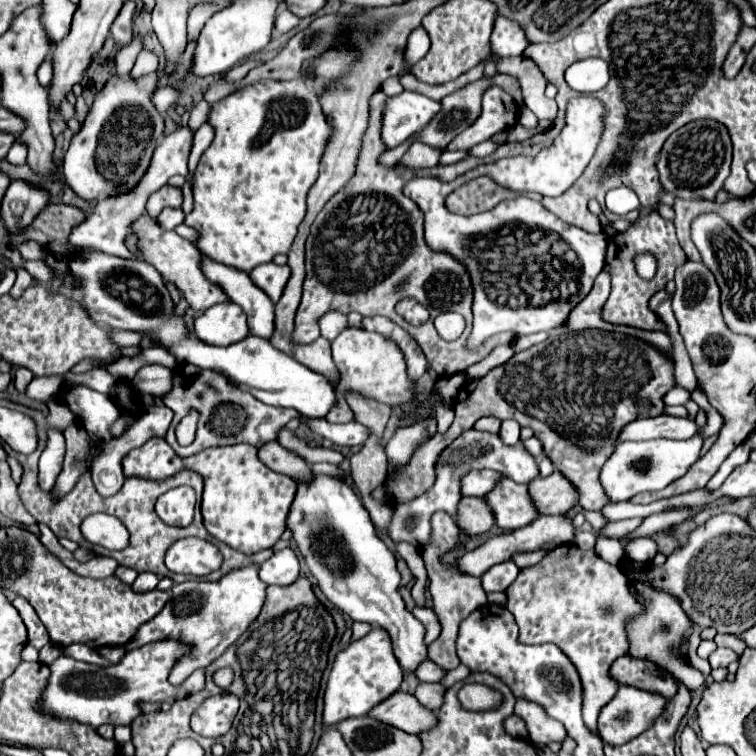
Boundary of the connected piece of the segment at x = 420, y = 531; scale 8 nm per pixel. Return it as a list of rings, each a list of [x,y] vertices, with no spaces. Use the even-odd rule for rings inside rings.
[[[466,429],[464,433],[460,433],[460,437],[456,437],[438,457],[436,461],[436,481],[434,485],[420,497],[406,501],[402,505],[392,505],[394,513],[392,513],[392,521],[388,527],[388,537],[394,543],[410,543],[414,547],[426,547],[430,543],[430,535],[432,535],[432,525],[430,519],[434,515],[434,511],[446,511],[454,521],[456,521],[456,513],[458,513],[458,503],[460,503],[460,481],[466,473],[474,471],[474,469],[492,469],[492,467],[504,467],[504,475],[510,479],[518,479],[520,483],[530,483],[534,477],[538,477],[538,465],[534,461],[534,457],[526,451],[524,443],[518,441],[516,445],[506,445],[502,443],[498,433],[486,433],[486,431],[478,431],[478,429]],[[408,515],[416,515],[416,527],[412,531],[408,531],[404,527],[404,521]]]

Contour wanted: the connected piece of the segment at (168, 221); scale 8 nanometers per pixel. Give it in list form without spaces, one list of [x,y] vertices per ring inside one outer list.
[[[164,209],[158,215],[158,223],[164,229],[176,229],[178,225],[184,223],[184,211],[182,209]]]

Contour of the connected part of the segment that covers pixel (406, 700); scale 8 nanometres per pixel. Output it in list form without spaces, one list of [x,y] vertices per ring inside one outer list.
[[[402,691],[388,697],[388,701],[376,705],[370,717],[376,717],[392,727],[404,729],[406,733],[414,733],[414,735],[430,731],[438,723],[438,717],[432,709],[424,707],[414,695]]]

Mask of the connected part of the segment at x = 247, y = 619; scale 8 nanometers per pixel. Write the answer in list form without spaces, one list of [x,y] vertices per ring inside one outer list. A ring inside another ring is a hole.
[[[248,563],[246,567],[232,569],[222,579],[210,583],[210,581],[186,581],[180,585],[174,585],[170,591],[168,605],[148,623],[144,623],[136,635],[126,643],[126,649],[136,649],[146,643],[158,641],[158,639],[180,639],[184,643],[190,643],[194,651],[188,657],[182,657],[180,663],[176,663],[176,669],[170,673],[170,683],[182,685],[192,671],[210,665],[220,653],[224,653],[250,625],[256,621],[256,617],[262,611],[262,605],[266,601],[266,587],[260,577],[258,569],[260,565]]]

